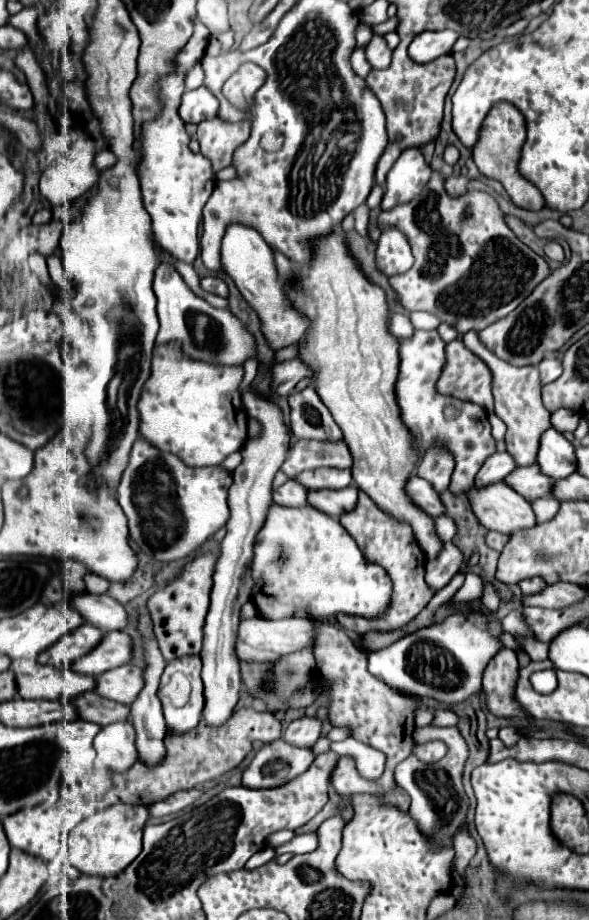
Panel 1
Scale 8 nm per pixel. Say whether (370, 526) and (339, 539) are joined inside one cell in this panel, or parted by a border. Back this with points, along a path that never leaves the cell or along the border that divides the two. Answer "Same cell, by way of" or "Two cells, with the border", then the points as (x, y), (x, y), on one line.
Two cells, with the border (391, 604), (393, 596), (392, 579), (382, 566), (371, 563), (364, 556), (362, 549), (358, 548), (354, 538), (340, 524), (338, 517)

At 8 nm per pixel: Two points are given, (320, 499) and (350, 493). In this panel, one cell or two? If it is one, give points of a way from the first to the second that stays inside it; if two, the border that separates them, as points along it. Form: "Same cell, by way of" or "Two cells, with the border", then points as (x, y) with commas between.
Same cell, by way of (335, 498)

